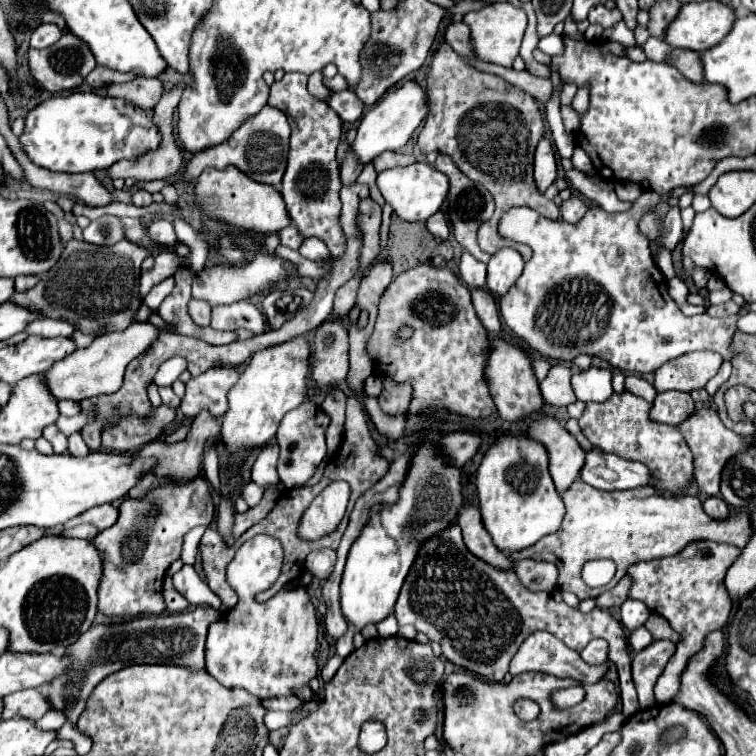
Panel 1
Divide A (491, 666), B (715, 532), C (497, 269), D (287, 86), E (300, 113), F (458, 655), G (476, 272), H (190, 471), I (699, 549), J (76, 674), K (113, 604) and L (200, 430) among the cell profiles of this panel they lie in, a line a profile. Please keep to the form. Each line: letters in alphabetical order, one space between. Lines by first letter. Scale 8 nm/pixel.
A F
B
C
D E
G
H L
I
J
K

